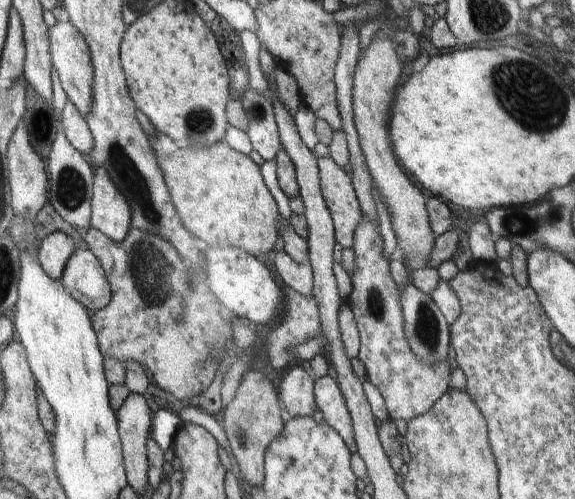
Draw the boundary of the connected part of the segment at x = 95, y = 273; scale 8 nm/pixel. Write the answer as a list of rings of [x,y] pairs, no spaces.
[[[89,250],[72,253],[61,283],[67,295],[88,311],[96,312],[110,304],[112,293],[104,269]]]

